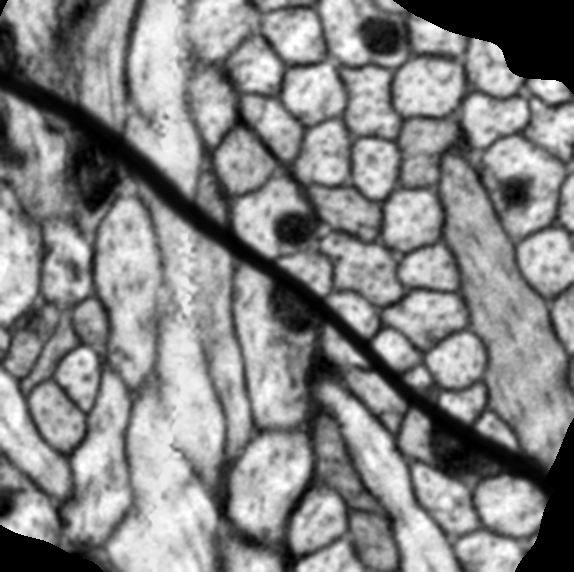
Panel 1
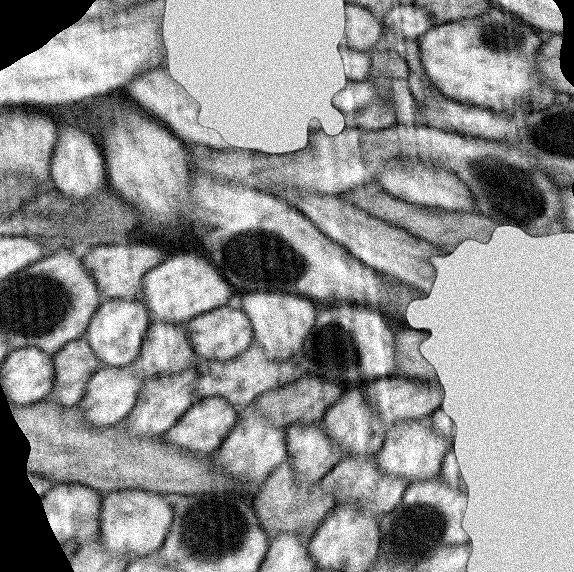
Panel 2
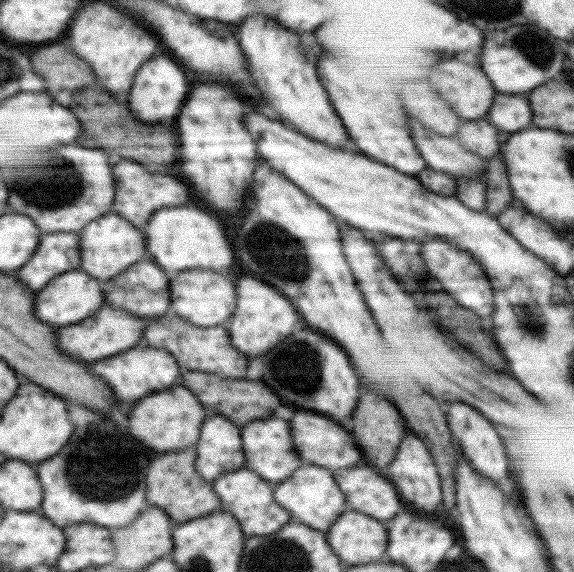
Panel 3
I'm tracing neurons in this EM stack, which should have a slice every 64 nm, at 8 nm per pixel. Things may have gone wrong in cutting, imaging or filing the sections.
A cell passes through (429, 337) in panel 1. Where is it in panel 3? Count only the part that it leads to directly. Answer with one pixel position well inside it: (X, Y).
(113, 331)

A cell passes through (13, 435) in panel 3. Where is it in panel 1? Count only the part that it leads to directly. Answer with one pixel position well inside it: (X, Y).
(547, 259)

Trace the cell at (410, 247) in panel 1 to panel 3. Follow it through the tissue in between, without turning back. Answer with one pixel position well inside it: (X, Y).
(172, 420)

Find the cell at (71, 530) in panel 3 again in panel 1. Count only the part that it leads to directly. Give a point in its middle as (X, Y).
(555, 128)

